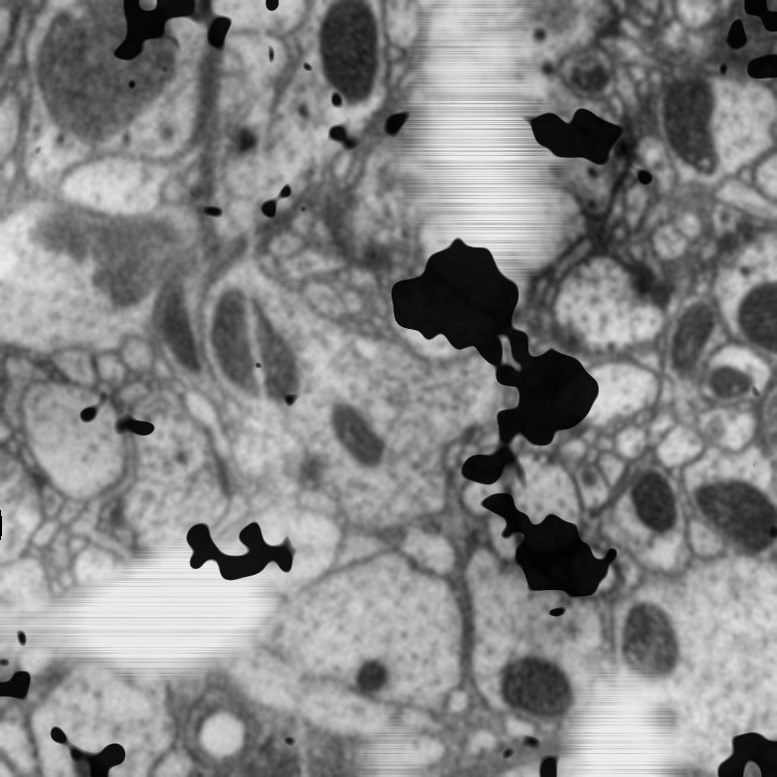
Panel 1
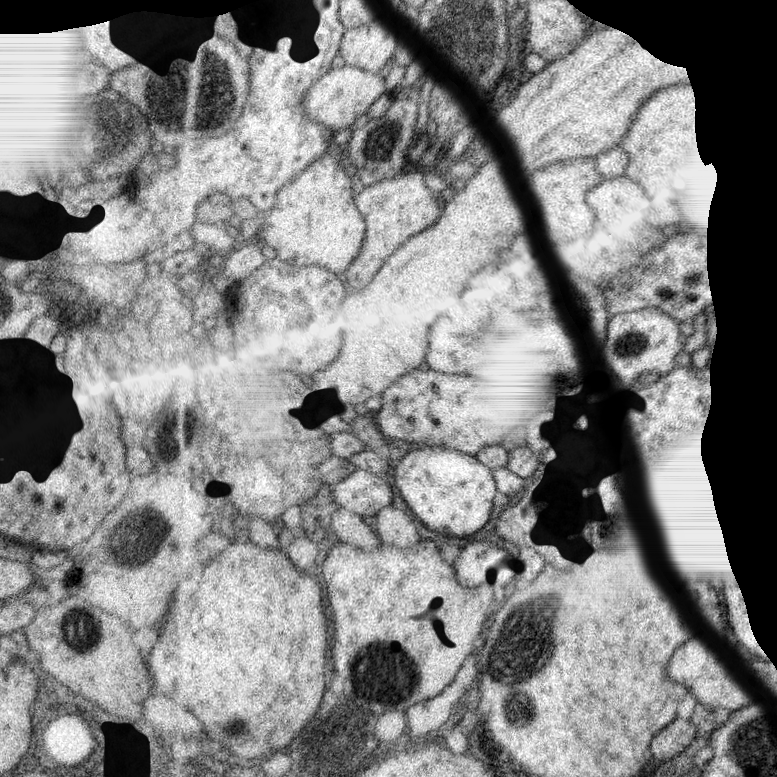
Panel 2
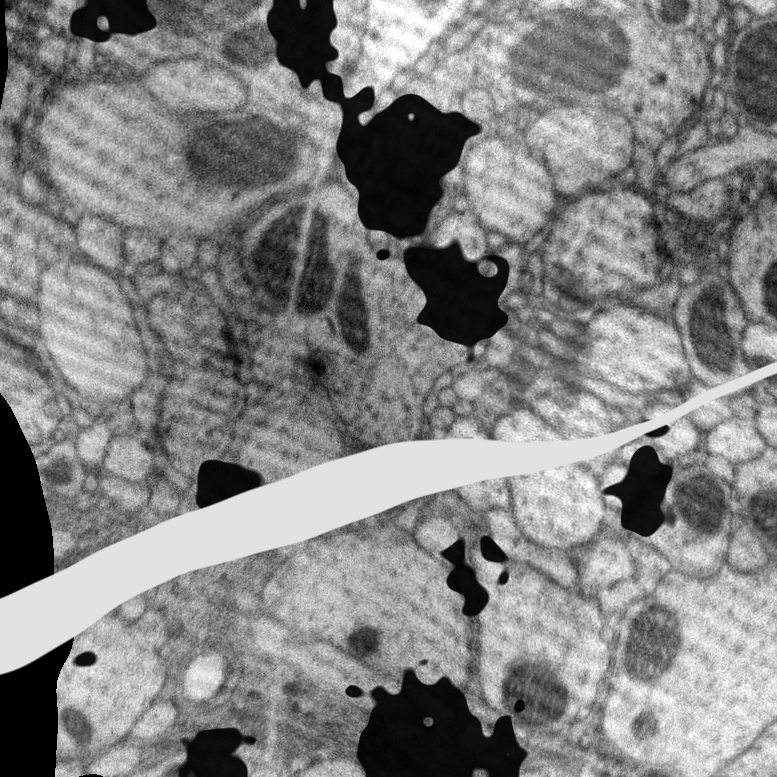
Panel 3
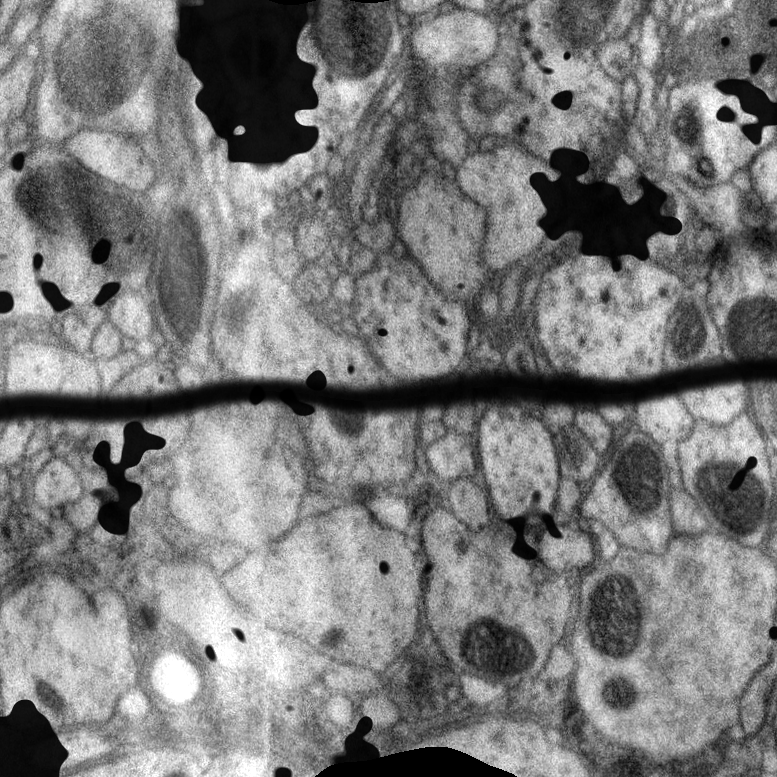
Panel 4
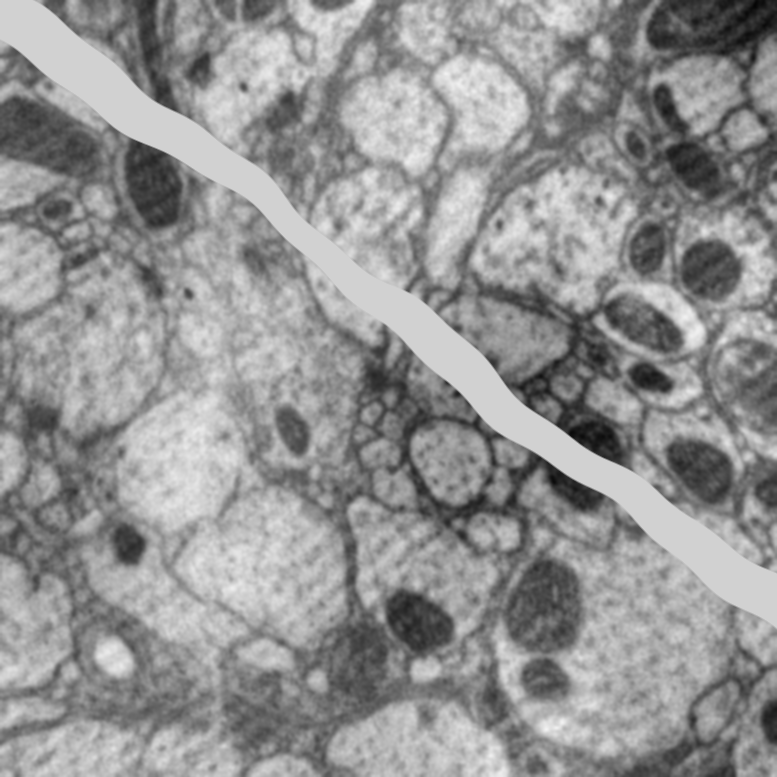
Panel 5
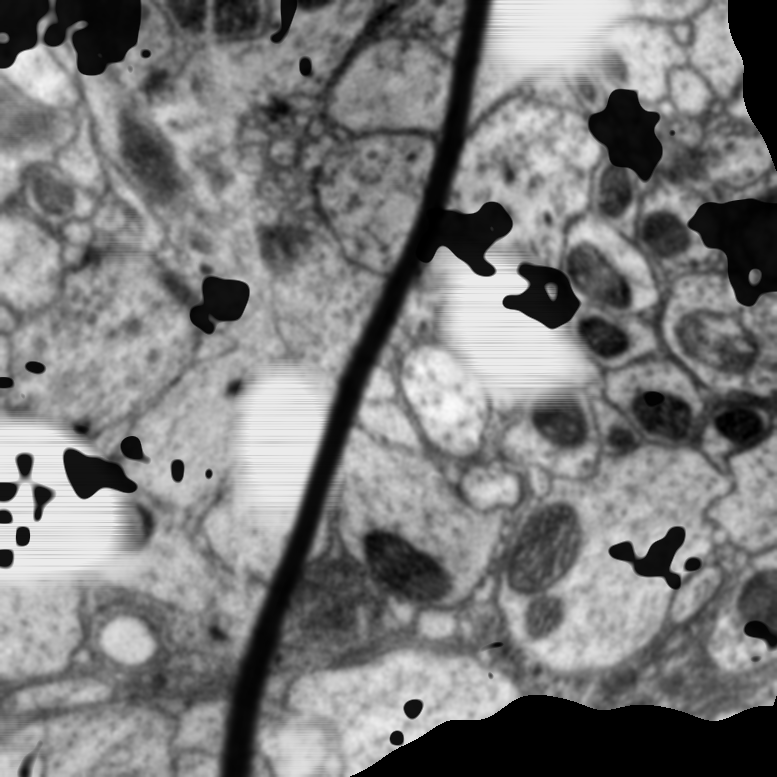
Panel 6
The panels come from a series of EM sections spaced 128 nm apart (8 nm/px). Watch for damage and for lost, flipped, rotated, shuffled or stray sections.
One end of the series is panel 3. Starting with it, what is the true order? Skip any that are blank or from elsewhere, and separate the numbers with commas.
3, 1, 4, 5, 6, 2

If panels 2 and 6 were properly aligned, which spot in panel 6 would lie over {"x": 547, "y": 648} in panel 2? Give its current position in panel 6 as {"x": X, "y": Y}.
{"x": 564, "y": 549}

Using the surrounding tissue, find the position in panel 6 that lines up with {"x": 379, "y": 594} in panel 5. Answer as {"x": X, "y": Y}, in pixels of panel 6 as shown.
{"x": 372, "y": 540}

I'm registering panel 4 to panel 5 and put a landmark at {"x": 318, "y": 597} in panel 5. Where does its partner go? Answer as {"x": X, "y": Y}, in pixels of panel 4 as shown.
{"x": 375, "y": 614}

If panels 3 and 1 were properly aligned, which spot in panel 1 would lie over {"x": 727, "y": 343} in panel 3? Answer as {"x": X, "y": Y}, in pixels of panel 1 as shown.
{"x": 702, "y": 369}

